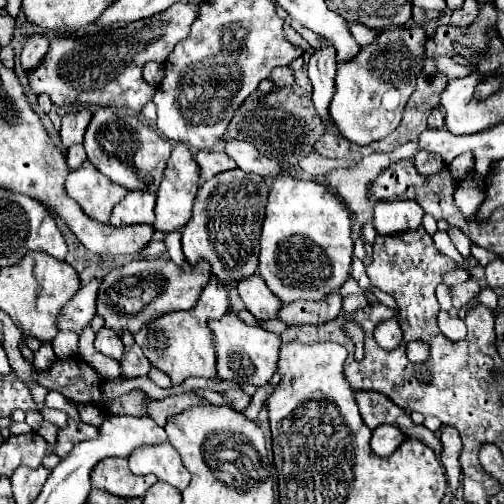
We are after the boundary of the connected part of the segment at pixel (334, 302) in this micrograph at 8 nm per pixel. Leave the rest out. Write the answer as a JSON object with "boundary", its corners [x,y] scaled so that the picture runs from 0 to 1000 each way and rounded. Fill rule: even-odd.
{"boundary":[[[661,579],[649,587],[649,595],[629,599],[585,599],[585,603],[562,603],[554,611],[554,635],[565,643],[645,643],[661,631],[669,631],[677,619],[677,583]]]}

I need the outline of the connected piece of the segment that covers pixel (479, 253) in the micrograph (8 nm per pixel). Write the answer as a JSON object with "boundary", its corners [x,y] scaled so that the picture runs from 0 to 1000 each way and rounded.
{"boundary":[[[935,480],[935,504],[950,516],[950,528],[962,528],[966,520],[974,520],[978,512],[986,512],[982,504],[974,504],[974,500],[966,500],[962,492],[954,492],[954,488],[946,488],[942,480]]]}

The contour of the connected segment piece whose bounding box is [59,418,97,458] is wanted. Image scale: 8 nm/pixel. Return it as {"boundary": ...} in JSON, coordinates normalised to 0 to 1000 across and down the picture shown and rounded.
{"boundary":[[[137,829],[137,841],[117,857],[117,905],[129,909],[153,877],[181,873],[188,865],[192,865],[192,849],[188,845],[177,845],[169,837],[161,837],[161,833]]]}

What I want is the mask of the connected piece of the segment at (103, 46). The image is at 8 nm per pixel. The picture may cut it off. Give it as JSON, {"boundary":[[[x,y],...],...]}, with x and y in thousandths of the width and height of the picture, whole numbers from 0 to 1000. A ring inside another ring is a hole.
{"boundary":[[[367,4],[343,8],[323,28],[268,40],[240,56],[177,63],[169,71],[113,67],[97,83],[93,111],[85,111],[77,135],[50,143],[58,175],[69,190],[97,187],[109,210],[208,210],[280,226],[308,187],[308,171],[292,167],[280,147],[288,123],[327,123],[343,91],[375,71],[379,48],[391,32],[395,8]]]}

